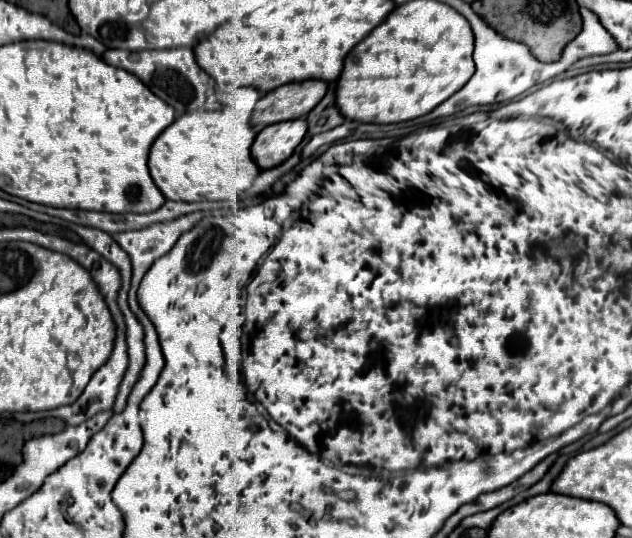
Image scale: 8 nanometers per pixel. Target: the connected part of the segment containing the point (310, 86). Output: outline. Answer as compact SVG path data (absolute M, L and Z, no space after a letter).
M316 79L282 85L280 89L266 93L256 103L256 109L252 113L252 125L266 127L272 123L306 117L316 107L316 101L324 97L326 91L328 83Z

